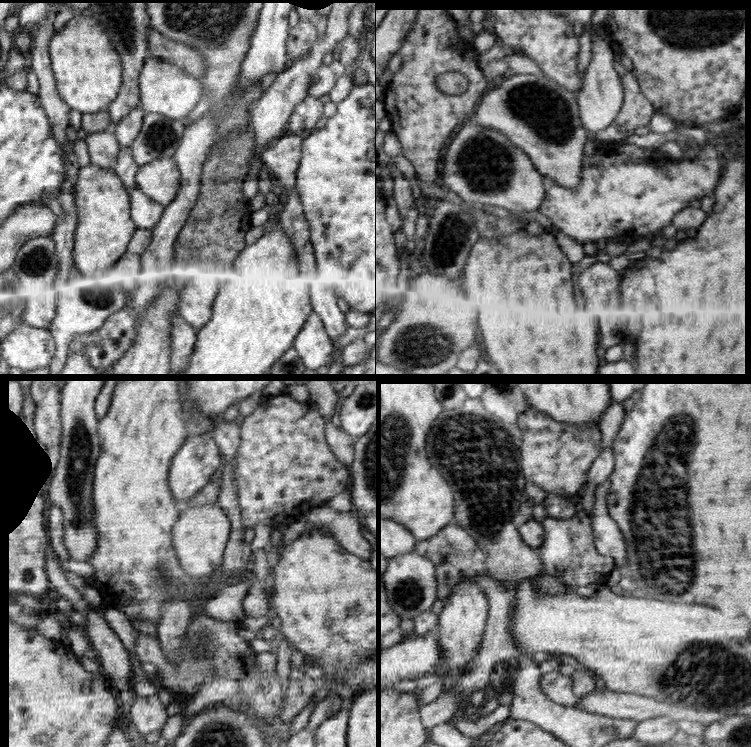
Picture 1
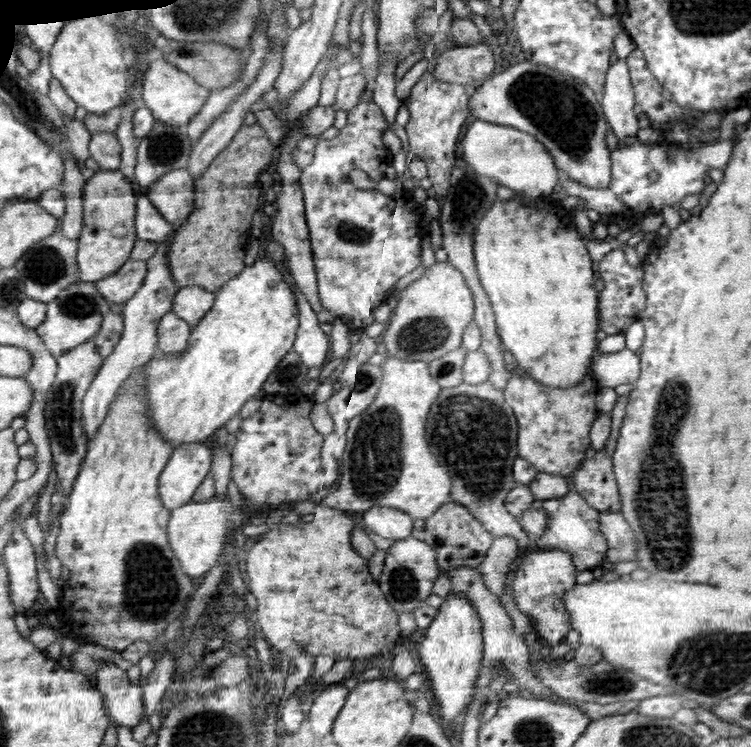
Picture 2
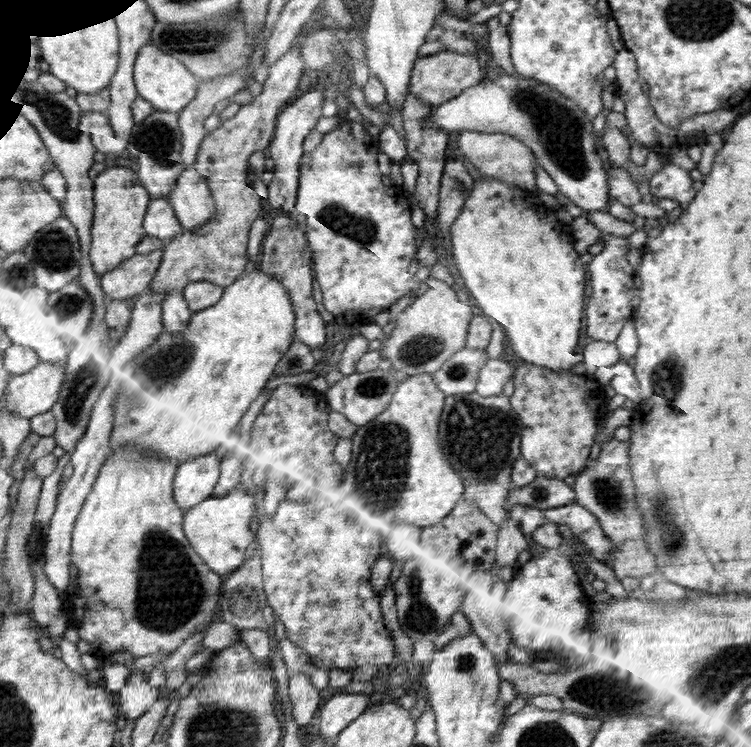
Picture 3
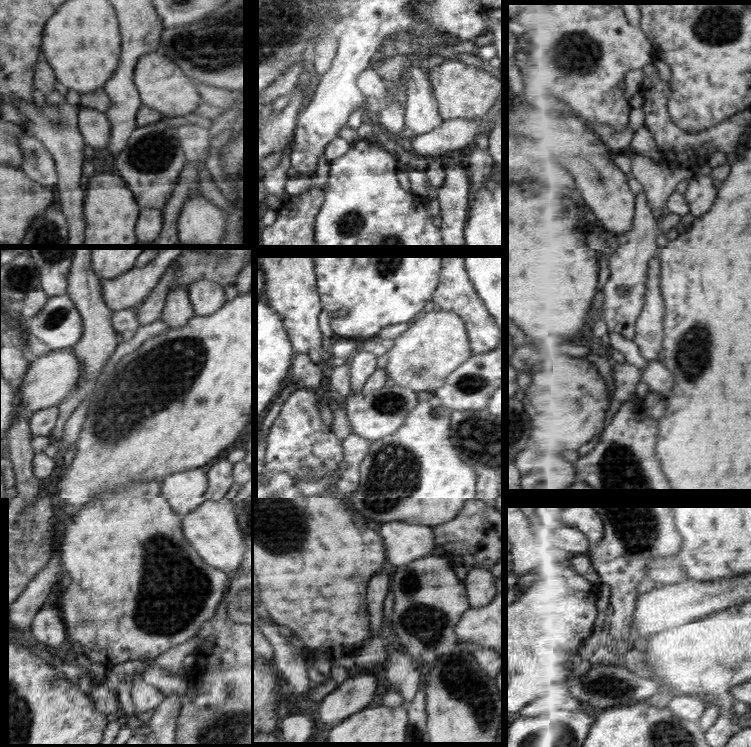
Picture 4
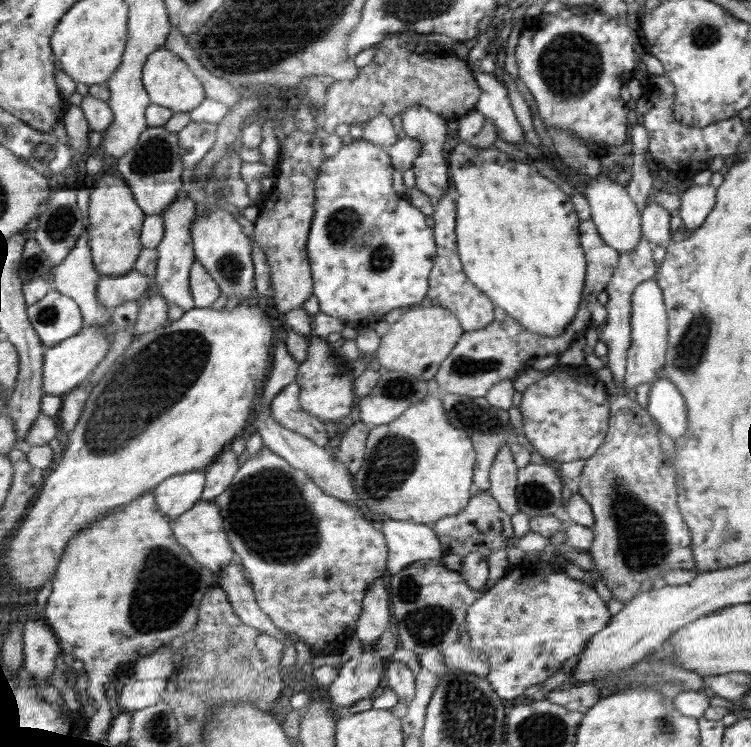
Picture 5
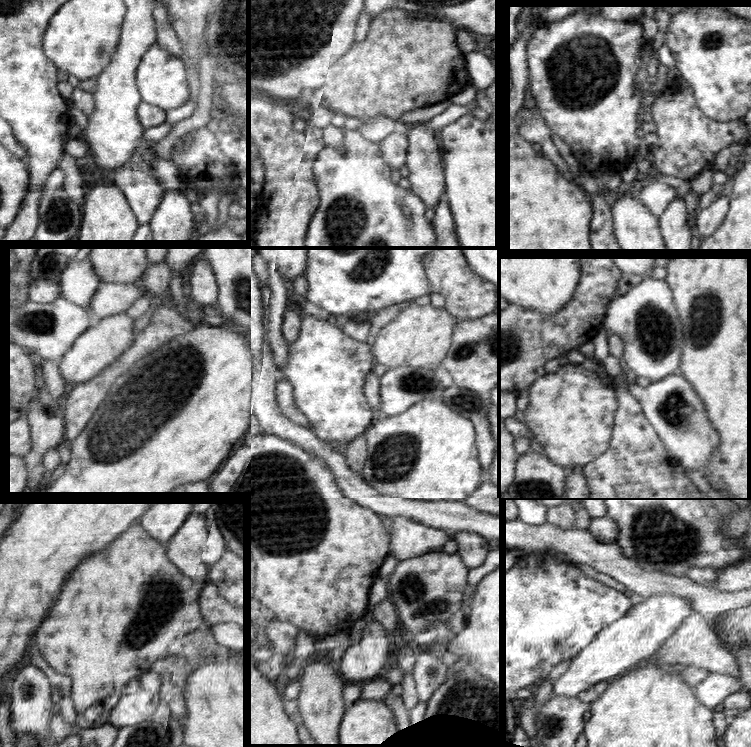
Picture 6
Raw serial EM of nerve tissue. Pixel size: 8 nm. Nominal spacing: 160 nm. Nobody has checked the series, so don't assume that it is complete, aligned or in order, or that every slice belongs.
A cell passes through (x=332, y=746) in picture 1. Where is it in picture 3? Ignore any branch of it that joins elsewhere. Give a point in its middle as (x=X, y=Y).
(x=338, y=714)

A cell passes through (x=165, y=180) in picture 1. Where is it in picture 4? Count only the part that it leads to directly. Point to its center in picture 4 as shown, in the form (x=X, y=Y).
(x=202, y=224)

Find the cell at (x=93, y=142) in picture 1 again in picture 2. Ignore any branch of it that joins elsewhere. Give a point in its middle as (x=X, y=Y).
(x=105, y=149)

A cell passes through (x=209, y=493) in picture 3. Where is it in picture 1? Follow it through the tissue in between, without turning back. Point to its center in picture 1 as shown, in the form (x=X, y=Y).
(x=189, y=475)

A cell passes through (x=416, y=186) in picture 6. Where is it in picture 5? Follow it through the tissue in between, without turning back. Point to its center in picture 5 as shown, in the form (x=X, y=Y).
(x=431, y=172)

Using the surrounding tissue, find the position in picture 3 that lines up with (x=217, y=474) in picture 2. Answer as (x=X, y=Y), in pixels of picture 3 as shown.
(x=230, y=471)

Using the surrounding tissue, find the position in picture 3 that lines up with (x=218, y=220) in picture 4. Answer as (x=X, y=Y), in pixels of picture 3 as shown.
(x=227, y=219)

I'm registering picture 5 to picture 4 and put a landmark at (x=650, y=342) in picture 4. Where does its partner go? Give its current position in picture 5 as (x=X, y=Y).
(x=643, y=359)

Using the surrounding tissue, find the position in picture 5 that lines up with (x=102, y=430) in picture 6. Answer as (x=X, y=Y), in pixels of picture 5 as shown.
(x=95, y=427)

